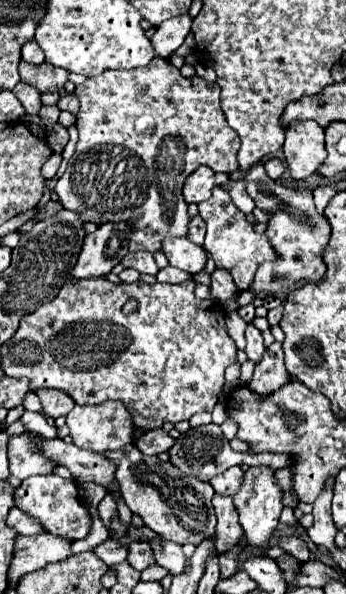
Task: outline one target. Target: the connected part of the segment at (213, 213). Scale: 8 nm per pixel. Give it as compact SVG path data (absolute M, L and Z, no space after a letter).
M213 187L211 199L199 203L199 215L207 223L207 235L205 235L203 247L211 253L217 267L223 267L223 269L231 271L233 281L241 291L249 289L257 267L263 261L277 259L277 255L275 255L273 247L269 245L267 237L257 235L253 231L253 225L245 219L245 213L241 213L235 205L231 205L231 199L229 199L229 195L223 187Z

